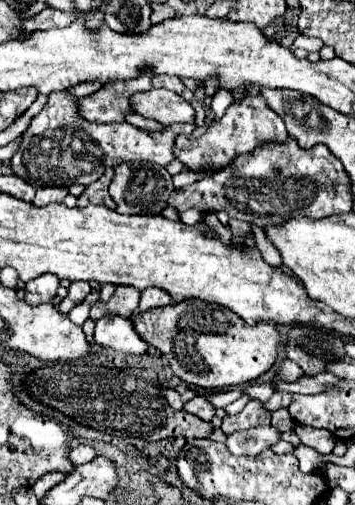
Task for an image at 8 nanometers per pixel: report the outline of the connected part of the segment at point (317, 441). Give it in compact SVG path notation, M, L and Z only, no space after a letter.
M295 425L295 433L299 435L301 443L327 455L333 451L335 447L335 437L325 431L325 429L315 429L315 427L307 427L307 425Z

